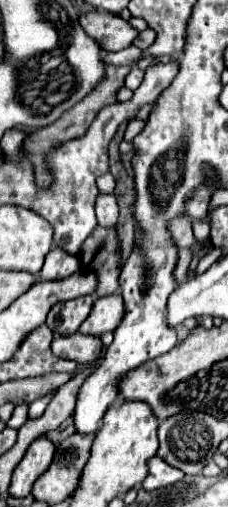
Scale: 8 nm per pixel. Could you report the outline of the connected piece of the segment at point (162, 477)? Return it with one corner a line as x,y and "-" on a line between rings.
153,457
149,461
149,475
143,479
143,489
153,491
153,489
161,489
161,487
173,485
173,483
183,481
183,479
185,479
185,473
183,471
167,465
159,457

